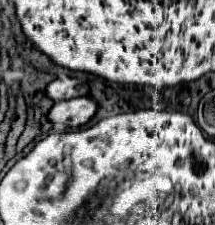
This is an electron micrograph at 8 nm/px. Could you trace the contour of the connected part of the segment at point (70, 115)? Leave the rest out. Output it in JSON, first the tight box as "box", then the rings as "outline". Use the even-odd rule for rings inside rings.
{"box":[48,97,96,129],"outline":[[[76,97],[68,101],[54,103],[48,113],[50,123],[62,123],[70,129],[78,129],[80,125],[88,123],[96,113],[96,103],[90,97]]]}

